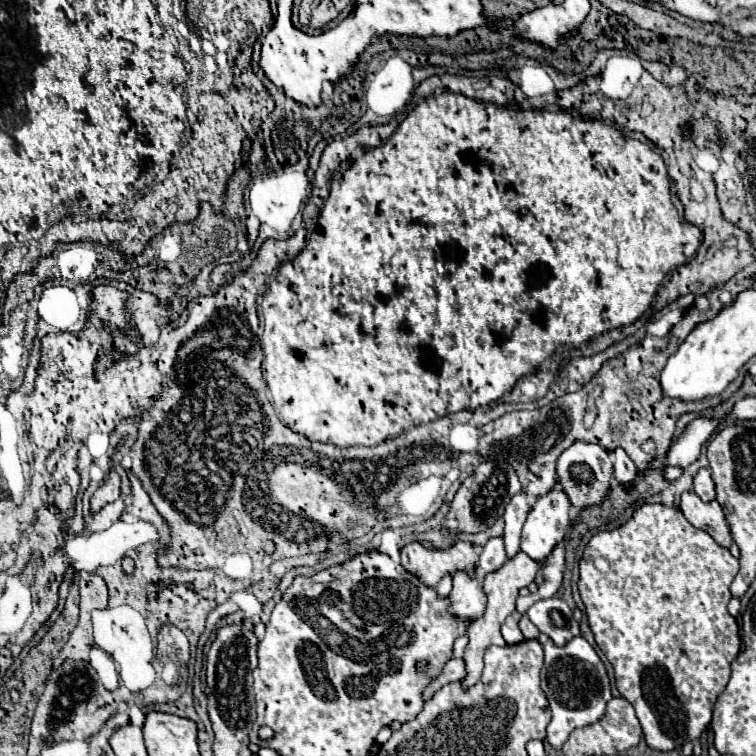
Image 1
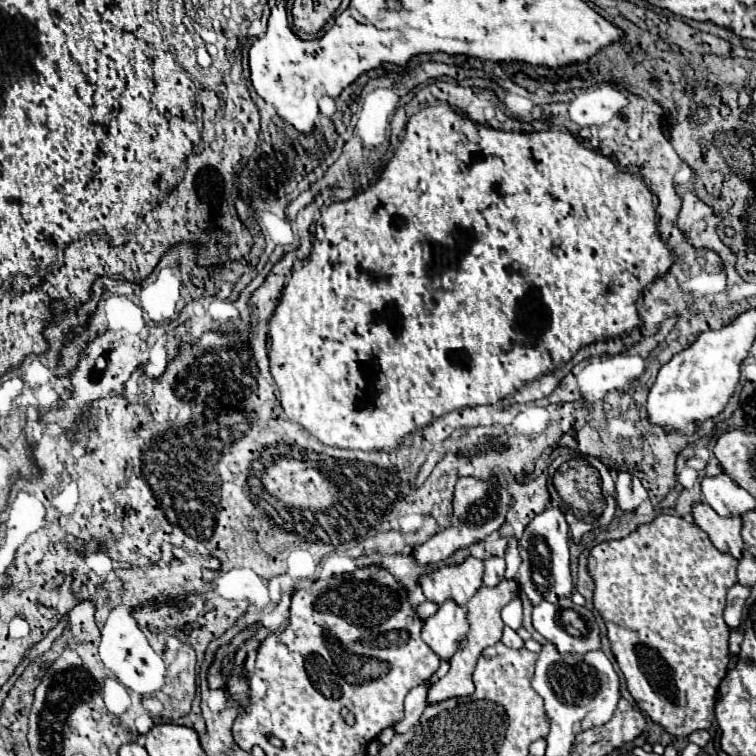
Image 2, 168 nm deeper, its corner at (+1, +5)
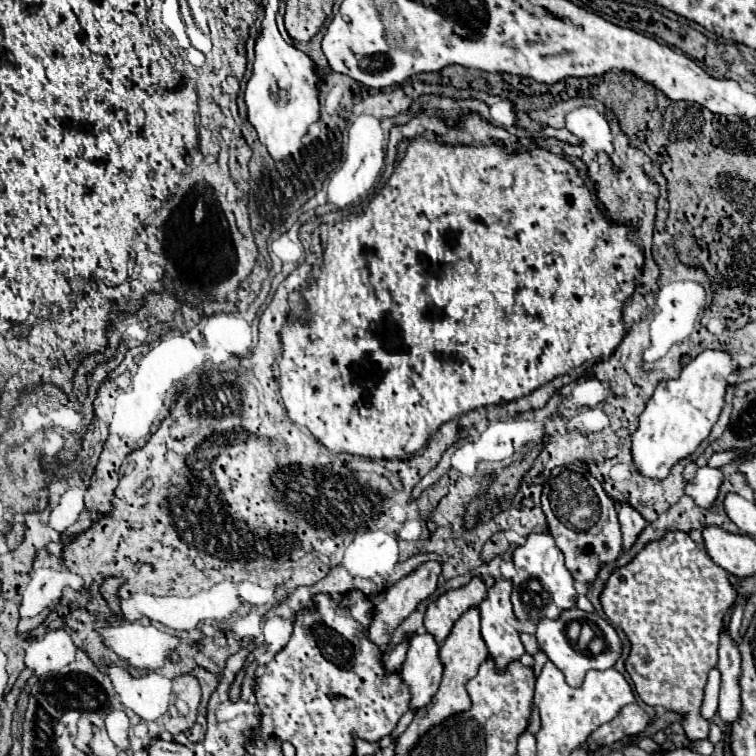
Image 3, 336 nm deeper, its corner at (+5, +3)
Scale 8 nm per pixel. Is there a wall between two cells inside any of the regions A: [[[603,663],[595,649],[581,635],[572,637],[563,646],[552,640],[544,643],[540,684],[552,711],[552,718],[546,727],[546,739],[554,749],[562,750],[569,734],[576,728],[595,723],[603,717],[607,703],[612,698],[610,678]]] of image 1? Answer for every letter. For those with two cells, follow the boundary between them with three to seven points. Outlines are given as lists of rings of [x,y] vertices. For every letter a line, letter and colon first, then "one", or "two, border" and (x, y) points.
A: one

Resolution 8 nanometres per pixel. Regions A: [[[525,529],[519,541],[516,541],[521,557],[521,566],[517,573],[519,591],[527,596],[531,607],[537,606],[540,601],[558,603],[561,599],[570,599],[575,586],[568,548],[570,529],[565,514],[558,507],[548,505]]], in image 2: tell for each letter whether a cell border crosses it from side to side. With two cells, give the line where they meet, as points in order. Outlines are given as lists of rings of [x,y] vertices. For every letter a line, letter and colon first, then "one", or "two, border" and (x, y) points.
A: one

